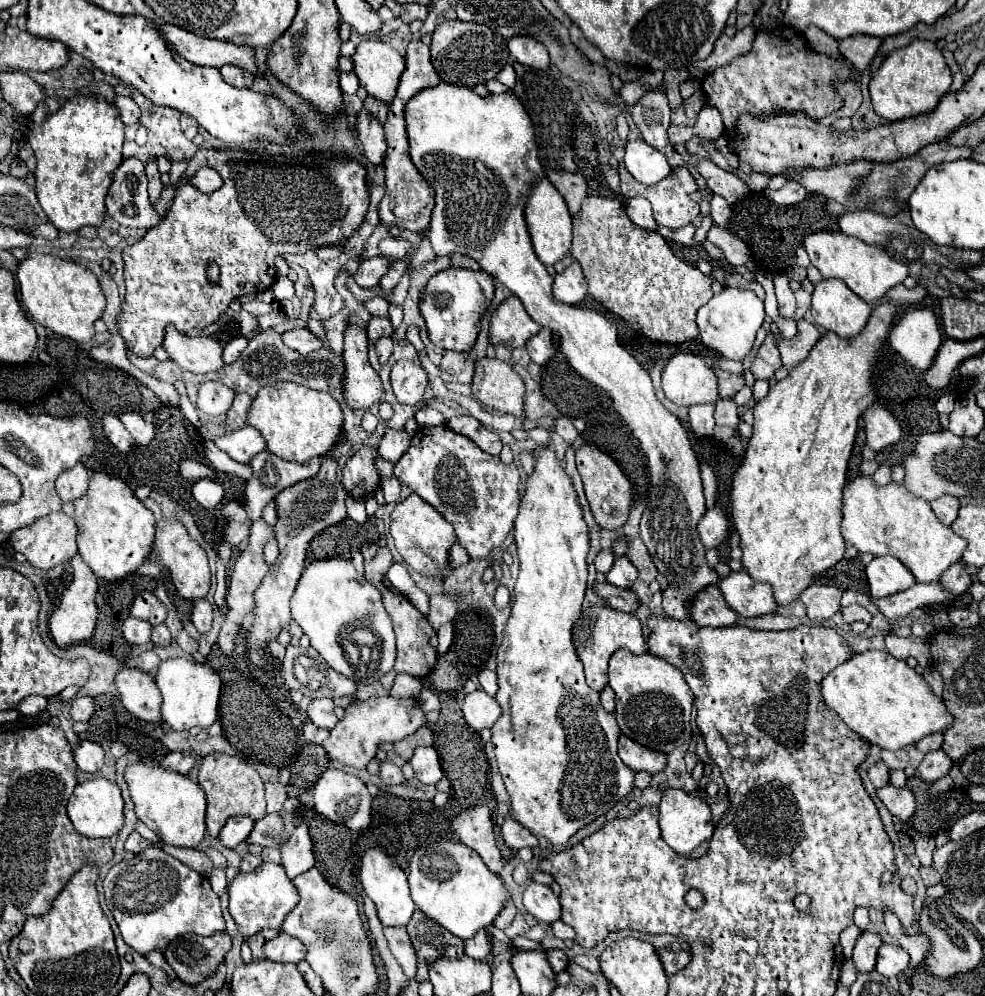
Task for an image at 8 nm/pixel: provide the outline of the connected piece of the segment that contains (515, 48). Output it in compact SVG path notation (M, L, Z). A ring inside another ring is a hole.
M528 36L512 38L508 42L508 48L510 48L510 54L520 64L526 64L526 66L536 68L536 70L546 70L550 66L548 50L540 42L536 42L534 38L528 38Z

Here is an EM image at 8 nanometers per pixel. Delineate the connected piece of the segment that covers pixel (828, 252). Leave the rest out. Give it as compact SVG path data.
M816 232L804 238L806 252L810 256L812 266L816 266L824 280L838 278L852 288L854 294L858 294L864 302L876 304L880 302L890 288L896 284L902 284L902 280L908 276L908 266L902 262L892 260L884 250L878 246L866 246L862 240L846 236L842 232Z

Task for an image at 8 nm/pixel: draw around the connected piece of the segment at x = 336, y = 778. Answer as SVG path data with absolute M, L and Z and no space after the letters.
M328 768L326 772L322 772L322 776L318 778L318 782L314 786L316 812L350 830L362 830L370 824L370 802L372 802L372 798L368 794L364 782L358 776L338 770L338 768Z

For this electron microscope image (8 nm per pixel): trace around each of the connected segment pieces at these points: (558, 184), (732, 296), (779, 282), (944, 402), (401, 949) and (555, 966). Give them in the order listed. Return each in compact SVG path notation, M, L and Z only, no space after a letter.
M548 170L548 180L566 200L570 214L576 216L580 212L580 202L586 198L586 180L580 174L556 172L556 170Z
M724 288L720 294L712 296L712 302L698 310L698 330L700 340L706 348L716 352L726 360L742 362L750 352L758 328L764 322L764 302L754 292L742 292L736 288Z
M786 274L774 276L774 286L776 286L780 318L794 318L794 314L796 314L796 300L794 300L792 290L788 288L788 276Z
M946 394L943 395L935 404L936 410L941 414L951 414L955 406L955 398Z
M384 928L390 952L394 954L394 958L398 960L398 964L404 968L408 978L416 976L416 956L414 956L414 948L412 942L406 934L406 928Z
M548 950L546 956L548 956L548 962L550 962L554 974L560 974L568 966L568 956L564 950Z

